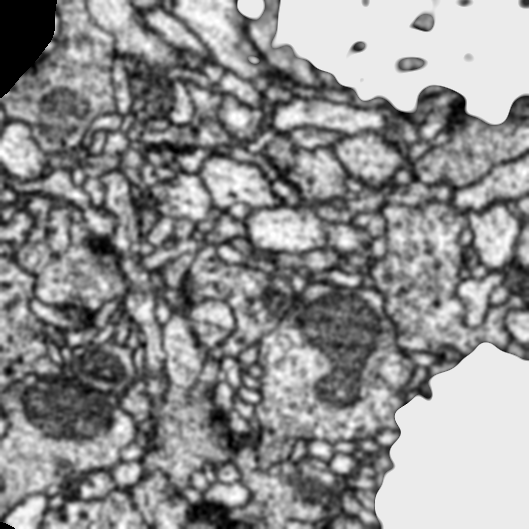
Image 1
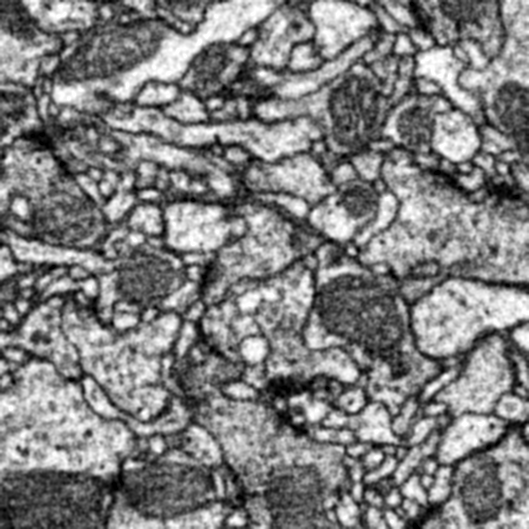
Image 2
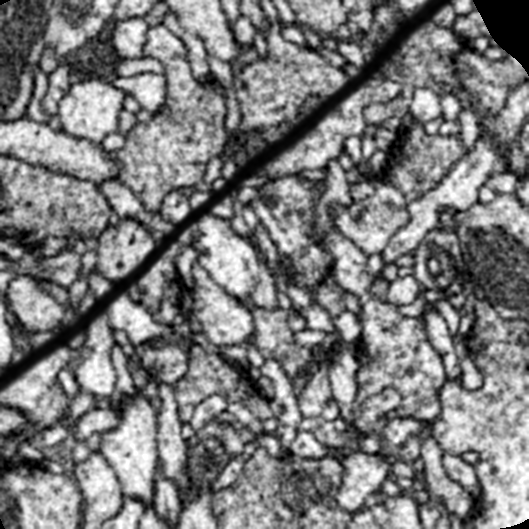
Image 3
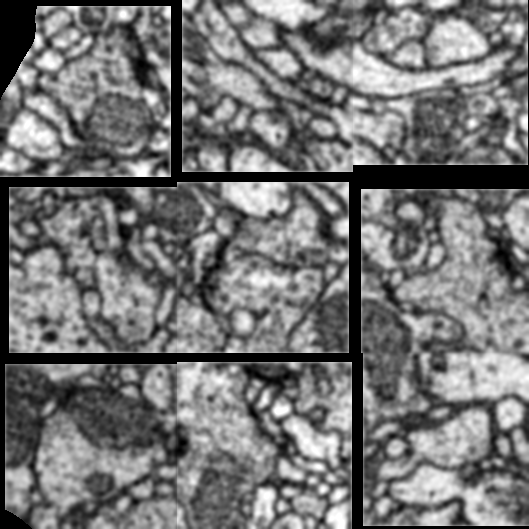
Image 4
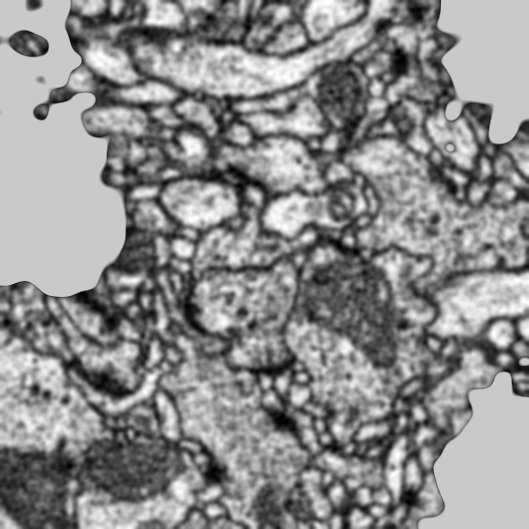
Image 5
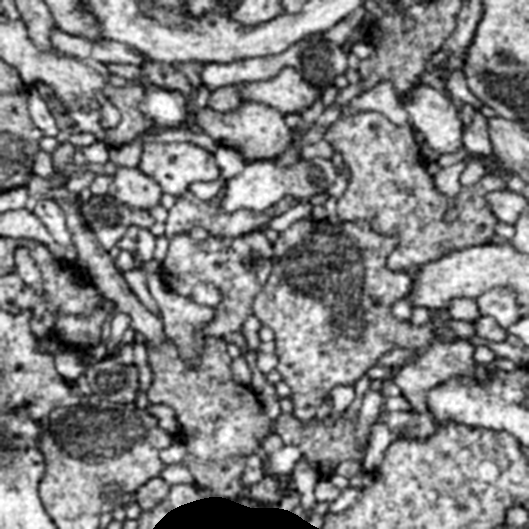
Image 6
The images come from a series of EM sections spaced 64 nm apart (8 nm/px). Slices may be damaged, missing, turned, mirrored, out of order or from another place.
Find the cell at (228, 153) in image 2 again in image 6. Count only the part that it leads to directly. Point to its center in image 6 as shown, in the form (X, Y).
(228, 98)

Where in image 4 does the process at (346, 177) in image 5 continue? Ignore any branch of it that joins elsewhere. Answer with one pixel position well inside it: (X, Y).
(413, 212)

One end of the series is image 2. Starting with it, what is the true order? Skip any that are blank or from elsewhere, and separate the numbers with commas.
2, 4, 5, 6, 1, 3

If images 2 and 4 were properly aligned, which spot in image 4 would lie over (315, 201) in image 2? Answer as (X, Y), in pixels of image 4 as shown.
(371, 220)

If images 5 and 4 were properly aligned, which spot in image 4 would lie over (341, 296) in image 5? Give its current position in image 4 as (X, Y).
(367, 334)

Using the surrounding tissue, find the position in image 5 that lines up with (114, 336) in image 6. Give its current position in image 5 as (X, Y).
(146, 373)

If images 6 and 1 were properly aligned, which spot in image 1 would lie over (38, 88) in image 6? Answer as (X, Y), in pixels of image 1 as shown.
(124, 64)

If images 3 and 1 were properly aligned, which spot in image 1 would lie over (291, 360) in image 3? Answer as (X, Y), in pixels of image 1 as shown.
(160, 198)

